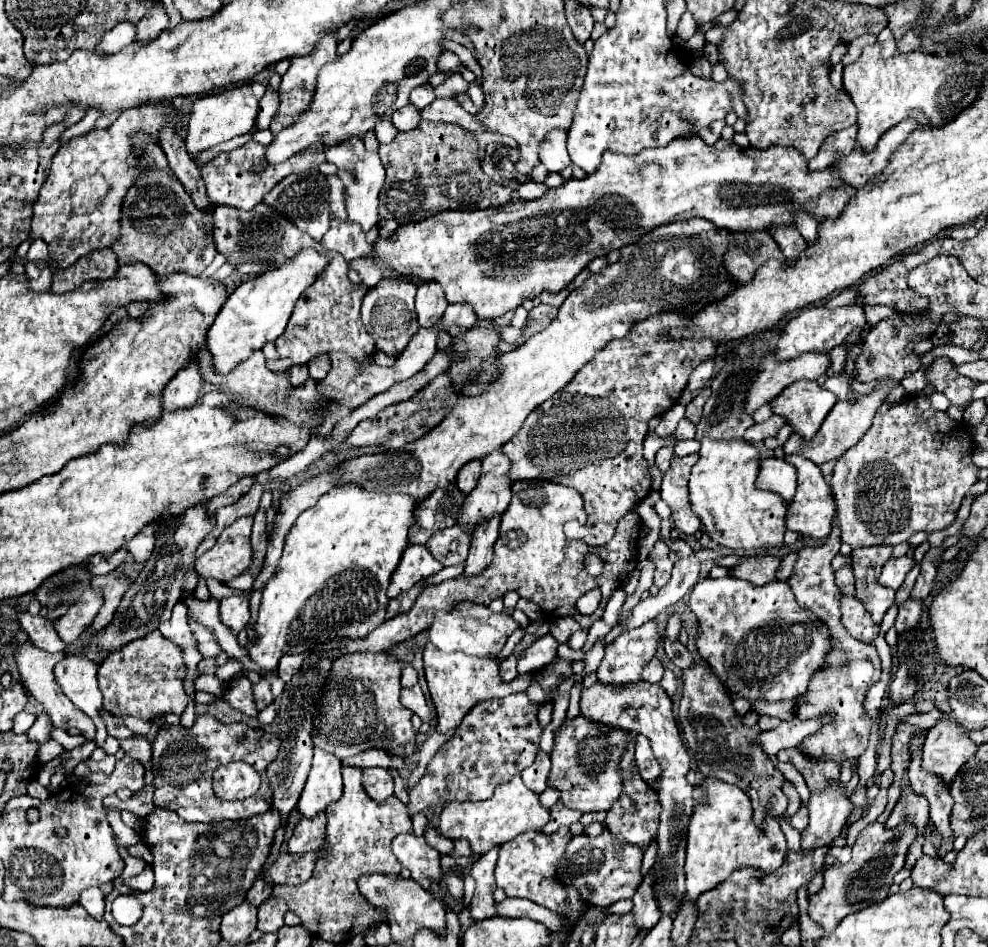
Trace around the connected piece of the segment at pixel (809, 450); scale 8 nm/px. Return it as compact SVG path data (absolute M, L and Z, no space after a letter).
M881 379L881 387L877 391L873 391L871 395L857 395L857 401L855 403L849 403L849 401L837 401L835 407L831 409L831 413L825 417L817 437L813 437L811 441L803 441L799 439L799 435L791 435L787 439L787 443L783 445L783 451L785 455L791 455L791 453L797 453L797 455L803 455L807 459L813 459L815 465L821 465L825 461L835 461L839 459L849 447L853 447L861 437L863 433L867 433L871 421L873 421L873 415L877 413L877 409L883 405L883 399L885 395L897 385L897 381L893 379Z

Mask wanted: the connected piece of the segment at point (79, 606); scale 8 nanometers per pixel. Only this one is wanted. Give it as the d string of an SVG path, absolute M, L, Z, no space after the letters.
M85 589L81 599L75 605L71 605L69 613L53 623L57 635L67 645L73 643L91 625L91 621L97 615L101 605L103 605L103 597L99 597L93 589Z

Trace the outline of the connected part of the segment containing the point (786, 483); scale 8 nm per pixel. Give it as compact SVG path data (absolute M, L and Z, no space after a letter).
M775 457L761 459L761 469L755 487L779 493L785 501L789 501L795 495L795 467Z

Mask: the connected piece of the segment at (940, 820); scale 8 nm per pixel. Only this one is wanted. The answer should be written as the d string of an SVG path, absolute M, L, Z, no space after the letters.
M915 737L911 741L911 765L907 769L909 785L917 795L923 795L929 801L931 807L931 821L933 827L941 837L951 837L951 827L949 827L949 815L953 807L953 799L949 795L949 787L943 785L939 777L933 777L921 769L921 749L923 749L923 737Z

